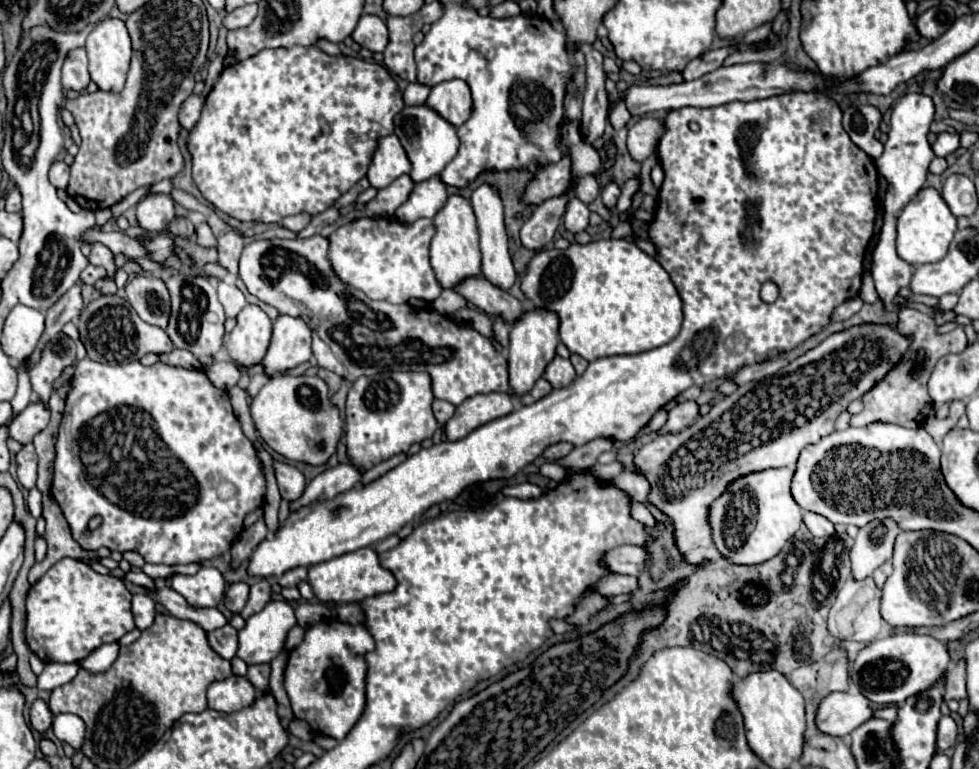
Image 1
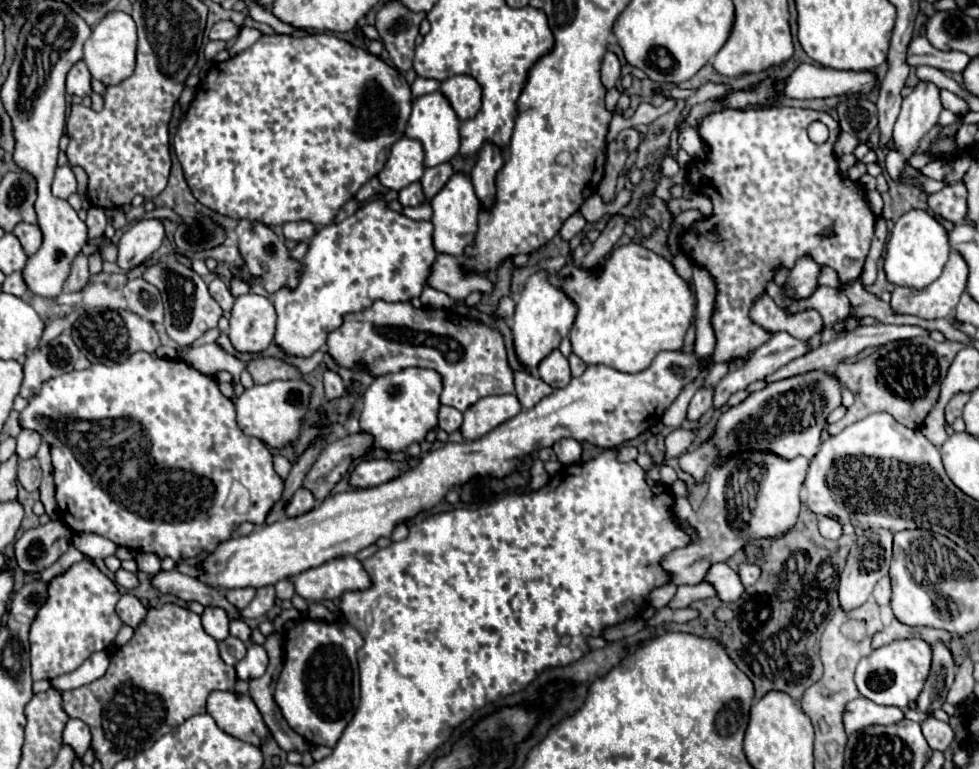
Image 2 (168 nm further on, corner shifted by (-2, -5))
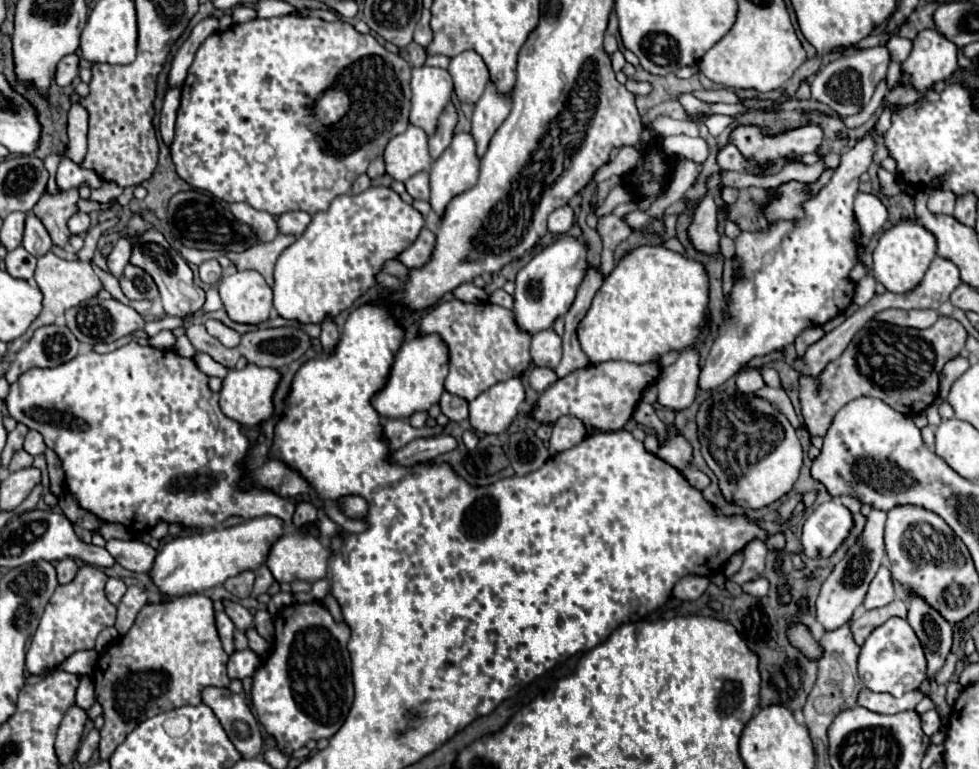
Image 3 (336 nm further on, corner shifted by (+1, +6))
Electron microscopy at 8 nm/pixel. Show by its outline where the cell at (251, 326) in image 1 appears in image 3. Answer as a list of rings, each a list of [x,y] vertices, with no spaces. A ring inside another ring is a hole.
[[[235,271],[227,275],[219,285],[219,293],[231,321],[261,325],[269,319],[273,291],[257,271]]]

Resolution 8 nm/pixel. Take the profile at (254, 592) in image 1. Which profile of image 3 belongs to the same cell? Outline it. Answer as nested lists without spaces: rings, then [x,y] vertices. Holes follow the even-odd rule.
[[[265,565],[259,567],[259,569],[255,571],[255,585],[253,585],[251,597],[257,599],[261,593],[267,593],[267,589],[269,589],[269,585],[271,585],[273,581],[275,581],[275,579],[273,579],[273,575],[269,573],[269,569],[267,569]]]

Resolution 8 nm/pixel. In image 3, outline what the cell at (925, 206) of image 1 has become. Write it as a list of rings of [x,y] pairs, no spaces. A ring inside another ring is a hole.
[[[903,217],[897,225],[883,231],[879,243],[873,251],[873,277],[893,293],[905,293],[919,285],[927,273],[933,257],[937,255],[937,241],[931,231],[927,231],[919,221]]]

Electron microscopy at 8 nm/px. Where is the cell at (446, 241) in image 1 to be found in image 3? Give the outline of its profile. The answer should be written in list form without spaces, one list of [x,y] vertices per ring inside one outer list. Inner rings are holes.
[[[457,133],[451,141],[451,145],[445,149],[445,153],[433,163],[431,167],[431,207],[437,213],[437,217],[443,217],[449,201],[467,189],[471,189],[477,183],[479,177],[479,157],[475,155],[475,141],[469,133]]]

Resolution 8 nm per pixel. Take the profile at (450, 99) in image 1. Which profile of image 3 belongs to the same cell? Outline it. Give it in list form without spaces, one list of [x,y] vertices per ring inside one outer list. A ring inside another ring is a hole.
[[[465,51],[451,59],[447,71],[453,79],[457,99],[461,103],[475,105],[477,99],[483,95],[485,85],[489,83],[489,71],[483,59],[473,51]]]

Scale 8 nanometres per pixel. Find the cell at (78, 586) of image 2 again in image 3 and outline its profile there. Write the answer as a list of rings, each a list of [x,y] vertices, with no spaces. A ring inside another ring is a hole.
[[[93,565],[79,567],[73,581],[65,585],[57,585],[53,597],[49,599],[49,605],[45,607],[37,633],[31,641],[31,647],[27,651],[27,669],[31,675],[43,673],[49,667],[61,663],[65,657],[79,649],[93,649],[97,635],[109,627],[115,625],[117,607],[111,605],[105,597],[105,581],[109,577]]]

